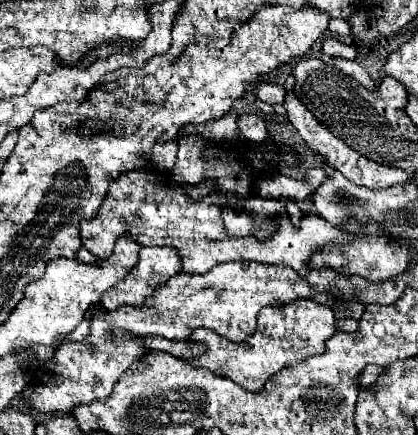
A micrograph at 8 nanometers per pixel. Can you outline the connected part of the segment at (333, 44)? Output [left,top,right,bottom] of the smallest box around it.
[321,36,357,60]

